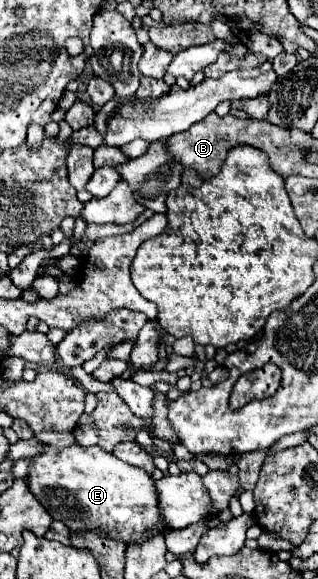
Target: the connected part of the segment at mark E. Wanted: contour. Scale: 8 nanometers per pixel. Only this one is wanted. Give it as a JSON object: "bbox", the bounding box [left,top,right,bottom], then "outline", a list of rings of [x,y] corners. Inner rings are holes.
{"bbox":[26,445,164,543],"outline":[[[42,445],[42,453],[30,457],[26,483],[42,507],[68,525],[70,531],[106,531],[122,543],[144,543],[154,531],[164,531],[158,517],[156,487],[144,469],[132,467],[102,447],[58,449]]]}

